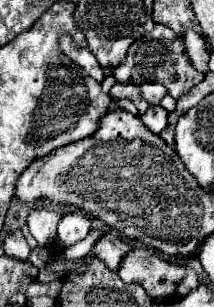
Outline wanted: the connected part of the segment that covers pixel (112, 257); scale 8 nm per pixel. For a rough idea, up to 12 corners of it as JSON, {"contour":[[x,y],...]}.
{"contour":[[106,232],[92,254],[114,272],[132,250],[130,240]]}

